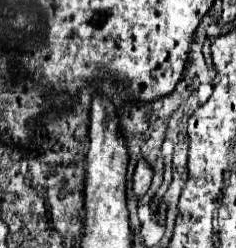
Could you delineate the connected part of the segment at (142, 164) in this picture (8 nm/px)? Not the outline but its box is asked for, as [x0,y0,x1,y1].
[133,160,153,198]

